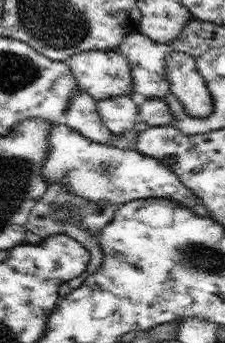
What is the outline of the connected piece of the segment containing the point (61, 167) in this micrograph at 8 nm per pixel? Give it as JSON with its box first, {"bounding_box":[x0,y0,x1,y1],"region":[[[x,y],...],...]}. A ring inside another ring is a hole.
{"bounding_box":[42,124,204,213],"region":[[[53,124],[48,133],[48,152],[42,167],[45,180],[60,181],[75,195],[93,203],[108,201],[121,206],[133,200],[163,198],[204,213],[200,199],[179,181],[179,178],[159,160],[137,150],[120,149],[116,144],[103,144],[83,137],[67,125]]]}

